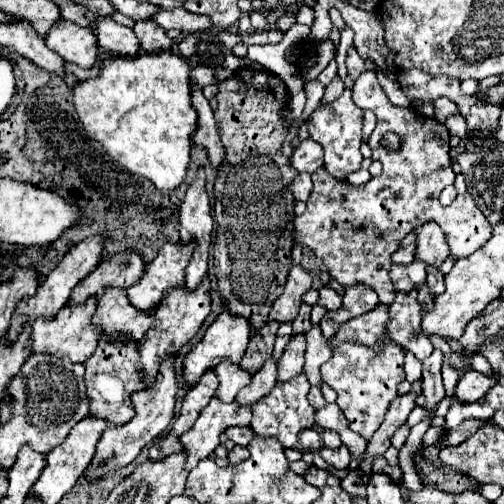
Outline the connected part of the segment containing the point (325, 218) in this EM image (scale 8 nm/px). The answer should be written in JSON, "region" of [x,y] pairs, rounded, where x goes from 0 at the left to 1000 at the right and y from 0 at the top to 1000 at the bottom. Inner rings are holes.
{"region":[[[718,141],[718,149],[706,157],[702,177],[698,177],[698,196],[714,216],[734,216],[746,228],[746,256],[734,268],[734,288],[738,288],[738,315],[750,315],[762,327],[762,339],[754,351],[734,355],[726,367],[694,367],[694,363],[679,363],[663,351],[655,351],[655,343],[639,331],[619,347],[623,359],[623,375],[619,387],[611,395],[611,411],[607,419],[583,435],[583,474],[595,478],[599,486],[615,490],[627,510],[635,510],[643,518],[643,526],[651,530],[655,546],[683,569],[698,569],[710,562],[722,562],[730,569],[738,569],[750,581],[754,601],[762,605],[778,605],[782,597],[782,565],[774,558],[774,506],[790,494],[794,478],[817,462],[829,446],[841,442],[869,442],[885,466],[885,478],[893,486],[893,510],[897,514],[921,514],[933,502],[940,502],[944,494],[952,494],[960,486],[960,478],[968,478],[976,470],[976,446],[968,442],[968,435],[952,423],[952,415],[944,411],[940,395],[933,383],[925,387],[909,387],[909,395],[901,395],[901,407],[893,411],[877,411],[869,399],[873,379],[885,367],[901,363],[901,339],[897,339],[897,319],[893,319],[893,264],[885,256],[881,244],[869,244],[865,236],[841,232],[833,224],[825,224],[821,216],[806,216],[806,212],[786,212],[774,204],[770,188],[762,185],[762,177],[750,165],[750,153],[742,141]],[[766,260],[782,260],[798,272],[798,292],[794,300],[770,300],[754,288],[754,276]]]}

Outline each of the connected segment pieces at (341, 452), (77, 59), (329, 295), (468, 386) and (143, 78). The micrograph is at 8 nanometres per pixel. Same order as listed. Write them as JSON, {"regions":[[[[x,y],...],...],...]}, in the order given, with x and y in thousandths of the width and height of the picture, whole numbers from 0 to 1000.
{"regions":[[[[683,883],[671,887],[671,891],[639,887],[635,891],[635,903],[655,927],[673,933],[688,931],[698,915],[698,903],[694,903],[694,895]]],[[[127,38],[111,42],[95,69],[91,89],[111,101],[127,121],[151,125],[163,137],[179,137],[194,117],[194,77],[183,58],[155,54]]],[[[643,569],[635,573],[635,597],[631,597],[647,617],[667,617],[679,601],[679,589],[659,573],[659,569]]],[[[933,732],[933,736],[925,736],[925,740],[913,748],[913,756],[909,756],[909,764],[905,764],[905,792],[909,792],[913,800],[940,800],[940,796],[948,796],[976,764],[984,764],[984,756],[988,756],[984,744],[964,748],[964,744],[956,744],[956,740]]],[[[313,101],[313,105],[290,105],[290,109],[274,109],[274,113],[230,113],[230,117],[210,117],[202,125],[202,145],[194,157],[175,157],[175,161],[163,161],[147,173],[147,208],[151,208],[151,224],[171,256],[171,264],[190,276],[194,284],[210,292],[210,302],[224,319],[234,319],[238,331],[246,331],[254,341],[298,355],[310,375],[317,383],[337,383],[345,379],[349,371],[361,367],[365,359],[365,347],[369,347],[369,335],[377,327],[377,292],[381,292],[381,268],[389,264],[393,256],[393,228],[389,228],[389,216],[381,212],[381,161],[377,161],[377,133],[365,117],[357,117],[353,109],[337,105],[337,101]]]]}

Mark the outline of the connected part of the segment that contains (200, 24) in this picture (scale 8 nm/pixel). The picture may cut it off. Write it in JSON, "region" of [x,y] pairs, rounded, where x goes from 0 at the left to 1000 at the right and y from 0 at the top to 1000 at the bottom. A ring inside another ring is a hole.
{"region":[[[365,14],[341,18],[341,22],[317,22],[302,34],[306,46],[313,46],[325,58],[357,58],[365,65],[385,65],[385,62],[413,62],[421,54],[421,38],[405,30],[389,30],[369,22]]]}

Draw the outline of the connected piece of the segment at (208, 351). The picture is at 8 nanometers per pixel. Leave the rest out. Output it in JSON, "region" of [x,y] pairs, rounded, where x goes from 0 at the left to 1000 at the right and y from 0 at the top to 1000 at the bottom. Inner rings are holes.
{"region":[[[437,621],[429,629],[429,637],[409,653],[401,677],[393,685],[381,688],[381,696],[369,704],[365,712],[365,752],[369,760],[381,768],[397,756],[397,748],[425,732],[437,716],[464,716],[464,720],[476,720],[488,688],[492,688],[492,677],[496,677],[496,665],[500,665],[500,645],[492,645],[492,637],[484,629],[464,629],[456,621]]]}

